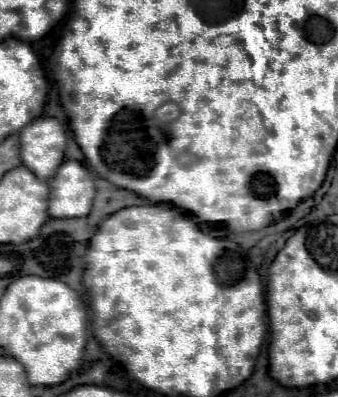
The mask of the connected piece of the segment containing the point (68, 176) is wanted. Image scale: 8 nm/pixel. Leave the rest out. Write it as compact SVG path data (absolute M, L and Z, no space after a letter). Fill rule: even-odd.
M65 161L49 183L49 215L55 219L87 217L95 197L91 171L79 161Z

